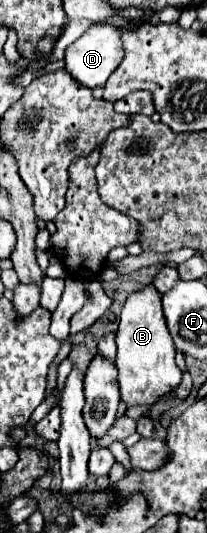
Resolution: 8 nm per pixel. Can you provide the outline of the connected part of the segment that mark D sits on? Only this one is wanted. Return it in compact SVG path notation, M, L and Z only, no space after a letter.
M93 24L79 40L75 40L71 46L67 46L63 60L65 60L65 70L73 78L77 78L79 84L83 84L87 88L105 86L105 82L109 80L113 70L123 60L123 46L121 46L117 28L109 26L109 24Z

